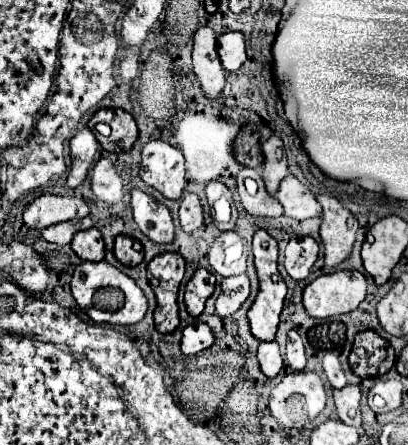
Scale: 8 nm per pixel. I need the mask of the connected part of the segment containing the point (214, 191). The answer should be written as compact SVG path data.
M211 181L211 183L207 185L205 193L207 193L207 201L209 201L209 205L211 205L213 201L217 201L219 197L227 197L227 199L231 199L229 189L227 189L223 183L219 183L219 181Z

